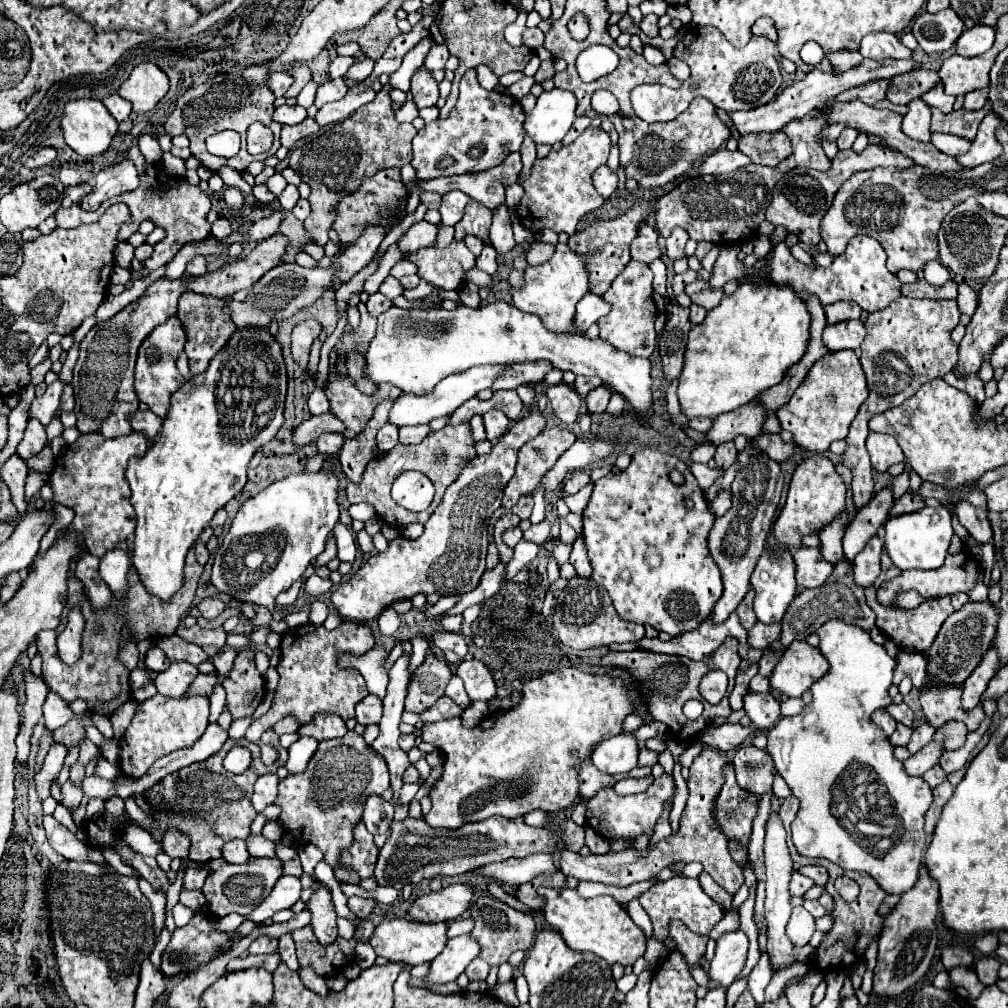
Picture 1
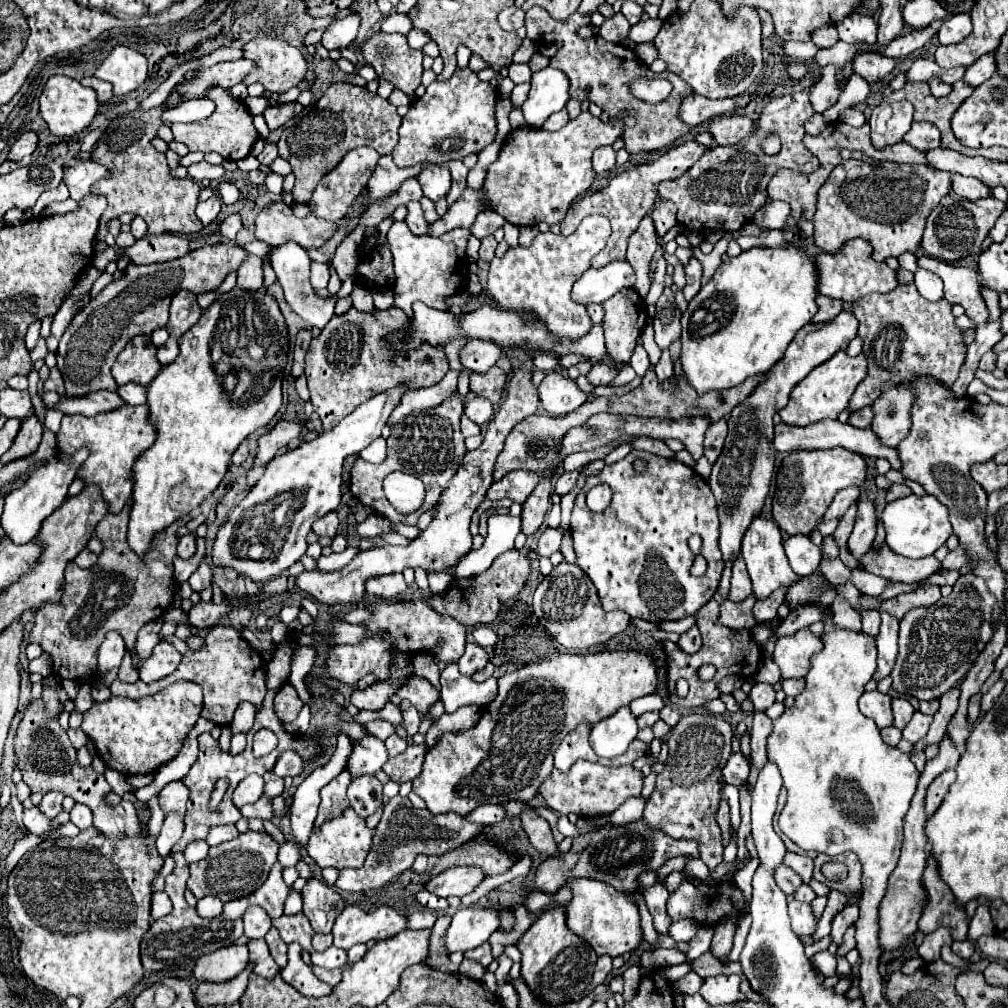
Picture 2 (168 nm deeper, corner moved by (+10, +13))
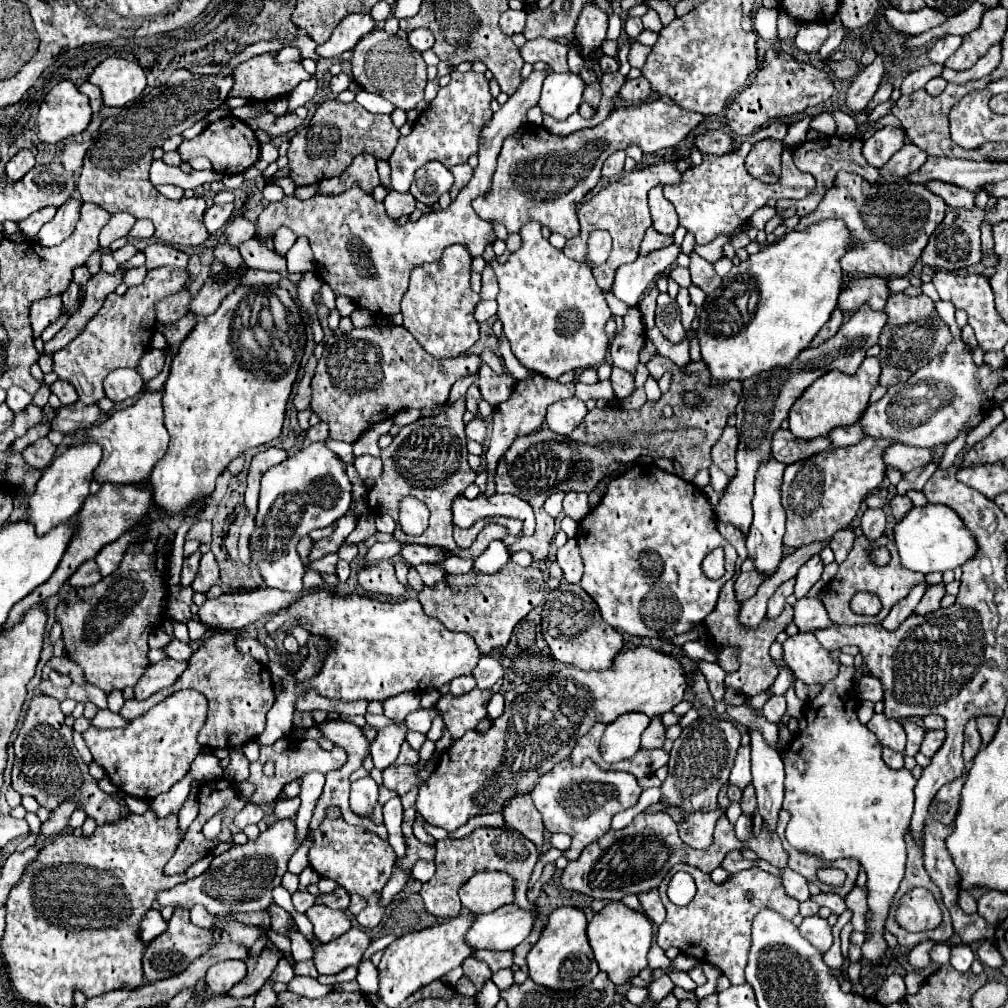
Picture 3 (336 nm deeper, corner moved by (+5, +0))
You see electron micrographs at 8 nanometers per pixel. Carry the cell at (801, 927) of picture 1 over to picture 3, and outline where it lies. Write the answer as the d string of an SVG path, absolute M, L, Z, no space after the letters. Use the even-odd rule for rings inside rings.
M809 916L803 918L799 932L803 938L807 938L819 952L827 952L833 944L833 936L831 936L831 926L827 924L825 918L819 916Z

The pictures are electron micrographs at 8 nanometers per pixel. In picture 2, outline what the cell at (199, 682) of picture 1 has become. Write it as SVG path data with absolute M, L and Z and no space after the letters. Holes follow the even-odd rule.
M214 625L212 629L208 629L206 637L204 637L204 645L198 651L186 651L182 655L182 661L178 665L178 669L174 673L170 673L168 677L154 681L154 683L122 683L122 681L114 681L110 685L112 695L118 697L128 697L128 699L140 699L146 695L154 695L160 689L172 685L174 681L180 679L188 679L198 683L204 689L204 711L202 717L214 721L220 727L230 725L232 715L238 707L238 703L248 701L256 707L256 711L262 709L262 701L266 695L266 669L264 669L264 659L260 653L256 653L250 643L246 639L242 639L240 631L236 631L234 627L226 627L226 625Z

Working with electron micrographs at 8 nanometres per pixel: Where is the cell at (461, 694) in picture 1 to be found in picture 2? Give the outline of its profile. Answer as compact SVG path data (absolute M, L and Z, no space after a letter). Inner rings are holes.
M456 663L446 665L440 677L440 685L442 685L440 699L444 703L444 711L456 711L458 707L464 707L464 705L486 707L488 703L494 701L498 693L498 683L494 677L490 677L484 683L476 683L470 677L462 675Z

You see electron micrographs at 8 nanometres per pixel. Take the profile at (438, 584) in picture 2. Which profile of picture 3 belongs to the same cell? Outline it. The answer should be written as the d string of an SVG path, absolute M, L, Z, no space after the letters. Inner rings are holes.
M419 564L419 566L415 566L415 570L419 572L419 576L423 578L425 586L429 586L429 588L433 588L439 580L443 580L443 578L445 578L445 572L443 572L443 570L439 570L439 568L435 568L435 566Z

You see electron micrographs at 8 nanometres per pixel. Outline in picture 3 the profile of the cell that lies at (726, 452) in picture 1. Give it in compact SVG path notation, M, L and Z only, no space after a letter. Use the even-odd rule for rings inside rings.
M725 426L721 438L715 442L711 450L711 462L723 470L727 476L735 474L735 448L737 448L737 430L731 426Z

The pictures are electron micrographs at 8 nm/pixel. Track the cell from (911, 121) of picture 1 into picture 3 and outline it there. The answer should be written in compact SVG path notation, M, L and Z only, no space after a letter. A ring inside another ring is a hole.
M885 126L865 140L863 156L871 166L881 168L899 148L903 148L903 144L905 144L905 130L895 126Z

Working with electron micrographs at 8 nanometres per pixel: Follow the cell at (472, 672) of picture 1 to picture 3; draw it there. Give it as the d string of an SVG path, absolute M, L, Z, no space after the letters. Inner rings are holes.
M491 654L481 656L479 664L473 670L473 678L477 682L477 688L481 688L481 690L491 688L501 676L503 676L503 666L499 664L499 658L495 658Z

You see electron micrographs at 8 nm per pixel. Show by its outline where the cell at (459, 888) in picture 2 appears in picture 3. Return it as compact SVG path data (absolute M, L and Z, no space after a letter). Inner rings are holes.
M479 872L459 888L459 898L473 914L493 912L513 902L513 880L501 872Z

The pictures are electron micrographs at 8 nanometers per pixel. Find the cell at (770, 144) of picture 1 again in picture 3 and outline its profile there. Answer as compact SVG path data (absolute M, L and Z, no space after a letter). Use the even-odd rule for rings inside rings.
M709 130L697 136L695 144L703 154L715 154L715 156L727 156L735 150L735 138L727 136L723 130Z

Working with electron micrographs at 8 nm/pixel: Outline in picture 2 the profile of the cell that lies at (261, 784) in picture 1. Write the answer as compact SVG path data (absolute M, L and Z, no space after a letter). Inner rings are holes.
M248 775L244 781L240 781L240 785L234 789L234 805L240 809L242 805L248 805L248 803L256 803L260 799L264 791L264 781L260 775Z

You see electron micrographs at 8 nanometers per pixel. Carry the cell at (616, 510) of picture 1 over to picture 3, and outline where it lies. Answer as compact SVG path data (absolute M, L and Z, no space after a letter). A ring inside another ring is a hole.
M635 464L613 480L591 512L577 528L577 544L585 564L581 588L597 602L603 620L617 628L643 638L669 640L677 634L689 632L715 610L721 586L735 574L737 552L717 530L717 516L707 496L691 482L659 470L655 464ZM717 546L725 548L725 574L719 580L709 580L703 570L703 558Z

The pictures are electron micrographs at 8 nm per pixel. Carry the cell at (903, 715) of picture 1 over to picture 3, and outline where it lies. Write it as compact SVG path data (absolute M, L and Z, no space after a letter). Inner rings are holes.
M905 722L903 724L905 732L907 732L907 746L905 746L905 754L907 756L915 756L919 752L919 744L925 736L925 728L921 728L919 724L915 722Z

